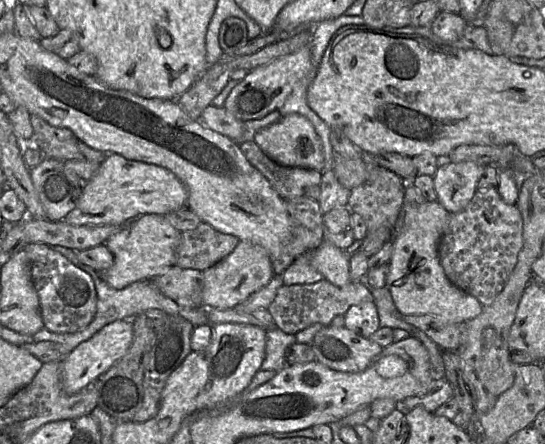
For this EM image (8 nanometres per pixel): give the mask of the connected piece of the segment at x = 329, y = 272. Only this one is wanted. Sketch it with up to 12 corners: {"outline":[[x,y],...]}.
{"outline":[[329,241],[306,253],[310,265],[331,284],[350,284],[350,255]]}

